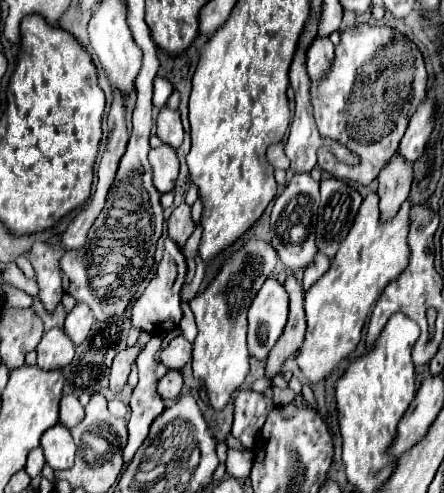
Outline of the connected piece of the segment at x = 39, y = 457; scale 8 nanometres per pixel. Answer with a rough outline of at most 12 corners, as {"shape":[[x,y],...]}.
{"shape":[[42,447],[30,451],[26,473],[38,477],[44,467]]}

